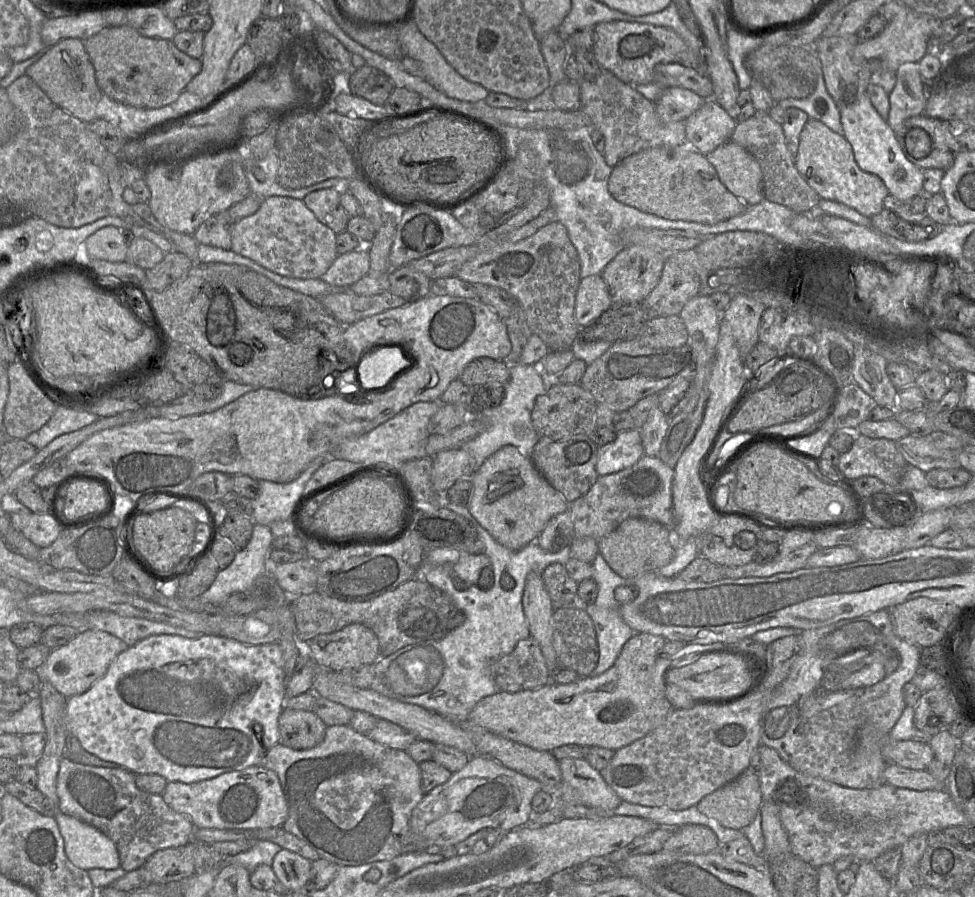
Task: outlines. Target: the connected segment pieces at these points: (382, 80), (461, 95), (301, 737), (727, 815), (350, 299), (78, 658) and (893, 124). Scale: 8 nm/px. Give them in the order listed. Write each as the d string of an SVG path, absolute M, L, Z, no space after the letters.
M368 65L354 70L348 77L348 91L374 105L385 105L394 88L386 74Z
M414 19L399 28L399 43L403 56L422 63L425 67L425 80L446 96L465 102L478 102L488 96L489 91L486 88L464 78L447 62L438 48L419 31Z
M285 707L278 728L281 744L294 750L307 750L323 741L327 725L313 711Z
M748 767L739 777L704 796L698 810L722 826L743 830L763 805L759 774Z
M390 291L372 296L357 295L353 292L336 293L326 295L319 300L344 326L407 303Z
M79 630L66 645L51 650L44 664L37 669L40 679L48 680L62 695L69 698L85 693L104 676L116 657L129 646L118 637L101 630Z
M904 63L895 74L895 87L888 94L890 110L886 120L893 131L906 119L923 114L927 101L917 63Z

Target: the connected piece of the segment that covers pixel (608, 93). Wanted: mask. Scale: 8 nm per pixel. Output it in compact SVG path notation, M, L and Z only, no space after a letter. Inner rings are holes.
M607 70L597 77L584 77L580 86L580 109L604 138L603 157L614 167L620 161L653 147L676 147L687 143L684 121L662 122L653 101L640 94L633 85L626 84Z

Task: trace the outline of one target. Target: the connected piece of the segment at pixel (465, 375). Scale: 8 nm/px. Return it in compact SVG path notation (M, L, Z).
M480 357L469 362L458 379L471 387L480 384L505 386L509 378L509 370L503 361Z

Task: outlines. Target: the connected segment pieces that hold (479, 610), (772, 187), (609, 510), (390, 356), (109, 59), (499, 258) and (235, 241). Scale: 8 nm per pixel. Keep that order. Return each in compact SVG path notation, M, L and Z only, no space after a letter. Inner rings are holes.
M446 500L445 507L474 525L478 538L485 544L485 554L470 555L466 551L460 551L460 559L457 562L437 566L423 559L420 578L416 579L423 579L438 587L465 613L466 619L461 626L440 640L409 645L391 655L381 657L374 668L375 678L370 689L390 699L420 706L454 722L468 720L470 712L481 699L500 691L491 675L491 663L509 654L520 640L531 636L522 605L527 575L531 572L542 574L544 569L553 563L565 565L571 557L571 551L569 547L565 547L552 553L542 549L536 542L529 543L517 551L510 550L498 543L467 507Z
M756 111L750 118L738 121L731 141L746 149L759 163L765 199L783 205L795 213L816 210L820 197L795 167L794 158L786 144L782 126L774 121L768 112Z
M644 455L628 468L599 476L586 494L569 503L574 536L599 540L628 518L656 521L672 530L676 522L672 502L673 475L673 468L658 457Z
M385 348L371 351L357 368L361 388L376 390L378 382L391 385L392 378L398 375L394 375L397 373L395 366L397 366L397 353L385 353ZM378 362L384 362L384 371L380 373L378 373Z
M129 26L106 27L84 40L84 47L102 93L137 108L160 108L175 102L202 69L201 59L180 51L172 40L149 38Z
M557 220L518 242L498 243L482 251L465 262L454 276L471 284L484 284L505 290L521 305L532 334L540 337L549 351L568 350L579 336L580 328L576 323L574 310L576 291L581 280L580 261L566 228Z
M269 196L252 215L231 227L231 250L282 276L320 278L338 256L336 236L307 208L303 200L287 196Z

